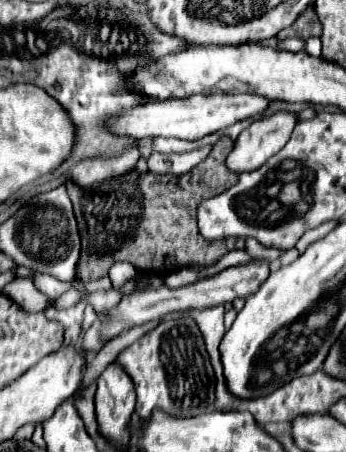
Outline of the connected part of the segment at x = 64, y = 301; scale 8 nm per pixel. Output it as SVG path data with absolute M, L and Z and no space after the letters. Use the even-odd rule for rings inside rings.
M71 288L63 295L61 295L59 299L57 299L54 306L59 309L66 309L75 305L79 301L80 301L80 292Z

